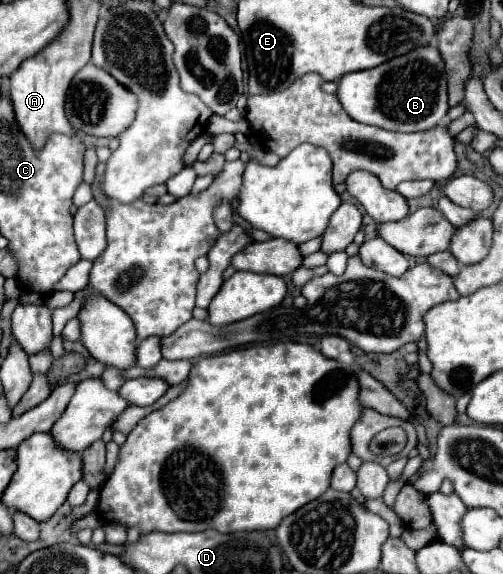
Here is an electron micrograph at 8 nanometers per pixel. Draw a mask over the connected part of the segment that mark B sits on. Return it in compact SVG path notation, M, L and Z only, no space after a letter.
M434 46L412 50L372 70L358 70L342 76L338 98L344 110L362 124L394 132L420 132L438 126L448 110L446 70Z

